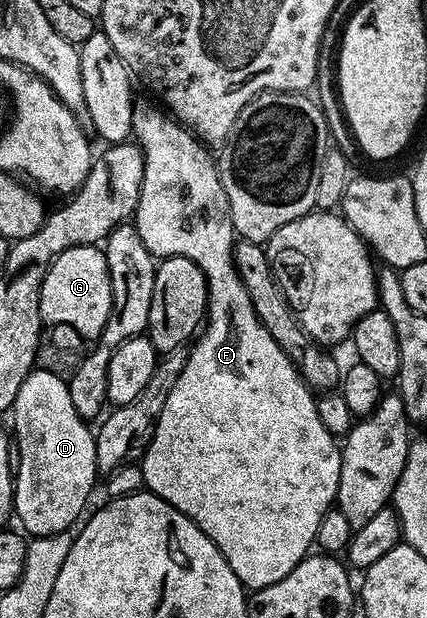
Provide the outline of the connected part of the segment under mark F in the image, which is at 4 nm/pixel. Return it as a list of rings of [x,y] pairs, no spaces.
[[[141,101],[133,108],[132,137],[145,151],[143,184],[135,215],[137,234],[154,259],[183,256],[199,264],[207,280],[209,305],[201,342],[194,341],[193,350],[191,346],[188,351],[183,372],[175,380],[167,404],[163,404],[153,439],[140,455],[139,469],[148,493],[167,500],[167,504],[191,519],[223,552],[231,572],[239,576],[246,588],[262,590],[283,580],[316,543],[319,520],[323,520],[337,496],[341,446],[319,418],[314,391],[305,385],[293,361],[261,323],[239,276],[233,262],[235,235],[229,201],[214,155],[209,155],[205,151],[208,149],[180,122],[161,114]]]

